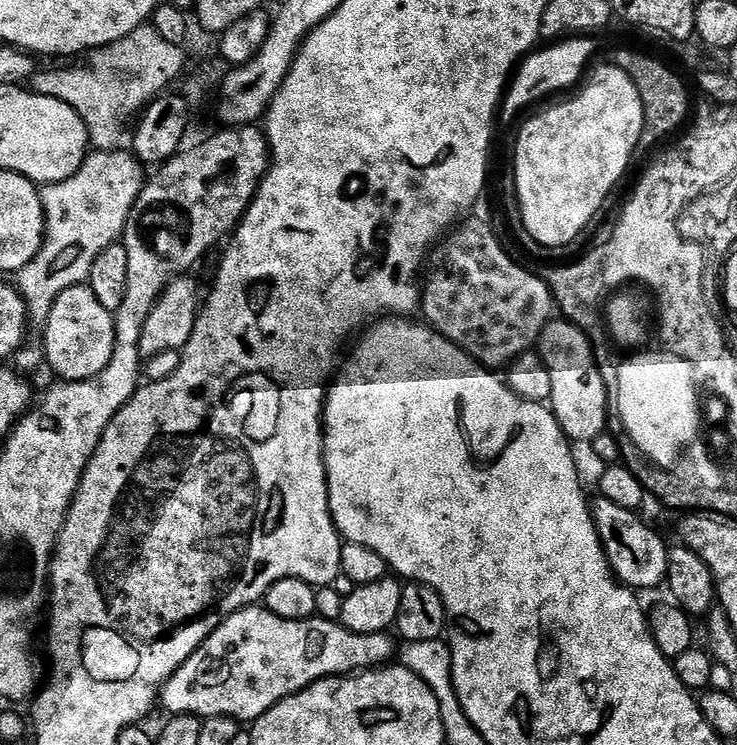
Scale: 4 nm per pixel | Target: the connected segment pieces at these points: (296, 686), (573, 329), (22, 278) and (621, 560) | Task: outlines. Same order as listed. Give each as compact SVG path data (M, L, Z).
M244 606L217 624L214 634L210 634L206 642L182 662L175 674L168 677L161 687L158 704L172 716L225 716L241 722L254 722L266 714L266 710L314 682L327 676L346 676L387 665L391 661L388 659L391 656L393 659L397 652L397 641L388 632L354 634L335 620L283 620L263 606Z
M556 318L542 330L538 351L550 370L550 407L558 426L569 441L591 445L594 438L605 435L608 427L606 376L596 365L592 343L581 328Z
M135 155L130 158L87 156L80 169L70 178L57 184L43 185L40 201L44 207L44 241L38 254L14 276L15 287L24 300L24 306L28 311L28 322L33 329L43 329L48 323L48 315L58 294L62 294L62 290L70 290L85 283L94 266L94 258L98 258L98 254L102 254L106 246L117 243L123 237L124 227L130 218L130 210L146 183L144 172L146 172L145 165L141 164Z
M596 498L590 504L592 521L604 547L608 559L608 566L613 576L626 588L641 590L640 588L656 588L668 579L668 549L669 545L656 532L651 532L644 525L643 515L622 510L614 502L603 498Z

